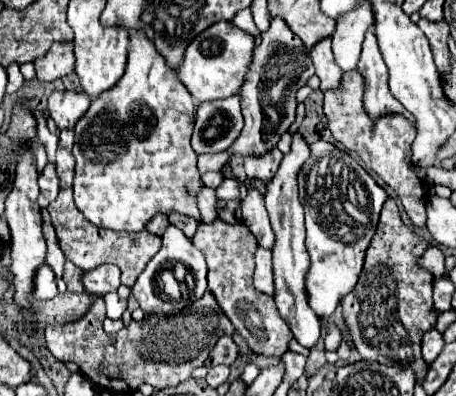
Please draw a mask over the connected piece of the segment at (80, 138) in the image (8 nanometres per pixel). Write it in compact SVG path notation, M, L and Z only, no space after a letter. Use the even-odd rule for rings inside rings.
M142 29L132 31L124 77L114 85L114 89L100 93L100 97L92 101L84 117L80 117L74 127L74 201L82 215L90 223L114 231L142 231L146 221L150 221L160 211L178 211L200 222L196 195L202 187L202 181L196 169L196 153L190 147L194 111L196 105L192 95L184 89L184 85L180 85L176 71L168 67L160 53L156 53L156 47L152 41L148 41L148 37L144 37Z

